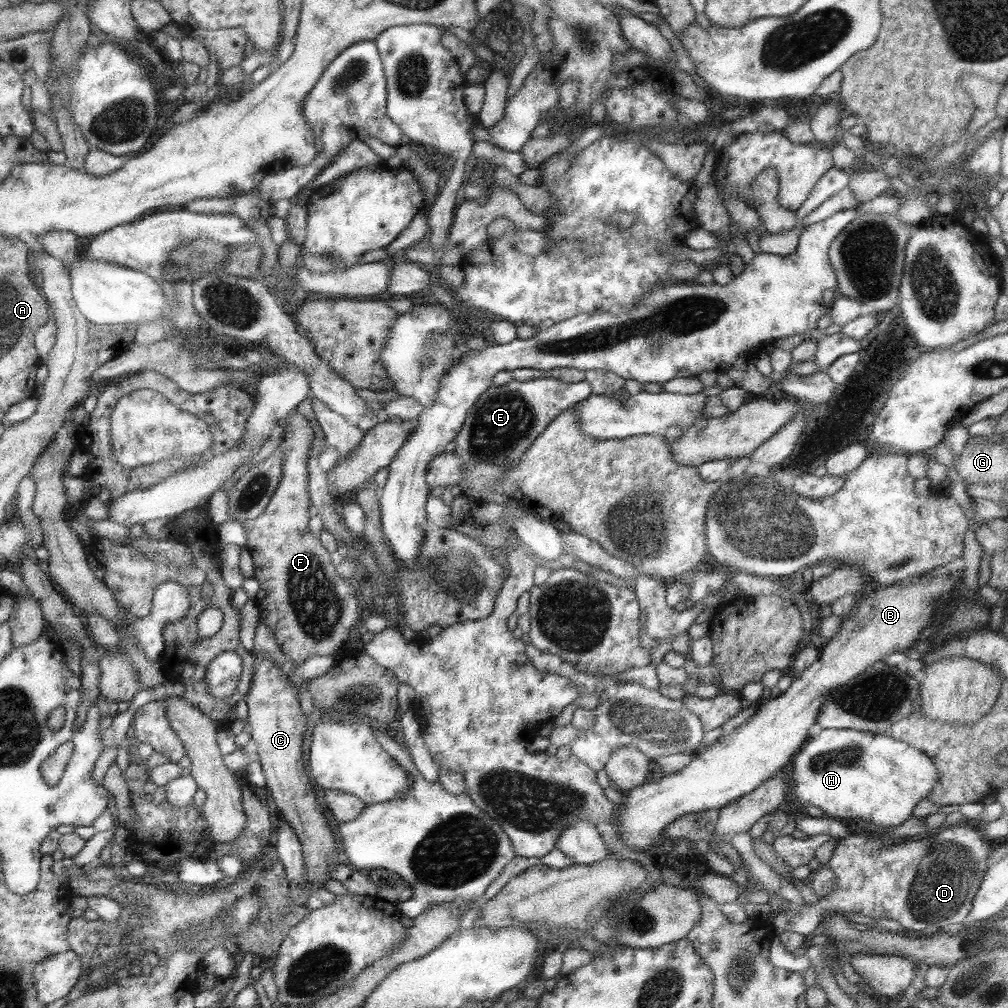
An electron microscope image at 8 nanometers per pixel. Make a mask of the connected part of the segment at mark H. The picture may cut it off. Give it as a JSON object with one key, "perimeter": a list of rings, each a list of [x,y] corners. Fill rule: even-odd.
{"perimeter":[[[825,728],[809,736],[794,756],[789,777],[791,790],[804,807],[815,806],[824,812],[823,816],[838,820],[848,817],[861,818],[879,826],[883,831],[905,822],[915,804],[930,794],[938,779],[937,769],[927,755],[883,733]]]}

